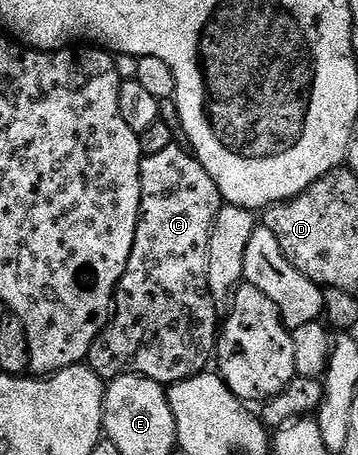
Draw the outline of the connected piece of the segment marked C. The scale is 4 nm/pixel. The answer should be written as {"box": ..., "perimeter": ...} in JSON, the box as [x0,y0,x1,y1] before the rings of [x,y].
{"box":[86,144,225,388],"perimeter":[[[173,144],[169,148],[165,148],[165,152],[157,152],[157,156],[146,156],[141,164],[141,204],[139,205],[139,219],[137,220],[137,236],[133,240],[133,252],[129,252],[129,260],[123,273],[123,279],[119,281],[111,319],[107,321],[107,327],[97,336],[97,340],[87,354],[86,365],[90,366],[91,370],[97,372],[100,378],[104,380],[119,378],[123,374],[136,374],[139,378],[148,378],[164,388],[170,388],[177,382],[184,382],[193,376],[204,373],[208,369],[207,361],[210,358],[212,361],[217,350],[217,331],[221,326],[221,314],[215,311],[217,299],[213,297],[209,288],[207,252],[215,217],[225,203],[223,197],[219,195],[217,184],[213,184],[213,176],[209,176],[209,172],[205,172],[205,168],[196,160],[190,149],[180,146]]]}

